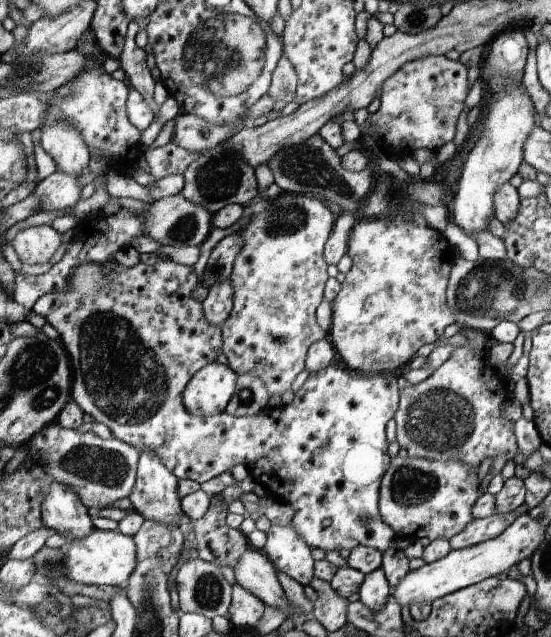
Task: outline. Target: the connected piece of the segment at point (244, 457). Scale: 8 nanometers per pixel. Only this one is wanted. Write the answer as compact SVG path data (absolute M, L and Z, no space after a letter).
M111 259L107 263L81 263L77 269L73 269L69 283L63 291L53 291L42 295L33 305L32 313L37 313L41 317L48 319L49 324L55 327L59 333L59 340L68 350L69 357L72 357L73 369L75 370L75 383L73 384L72 400L81 407L84 413L91 415L95 422L101 422L107 425L111 433L121 441L129 442L129 445L136 446L140 451L153 451L159 461L175 477L179 480L193 480L199 484L212 480L214 477L220 476L223 472L231 471L236 465L243 464L251 471L251 476L255 483L259 483L265 488L265 491L276 497L284 503L289 503L295 511L291 519L290 526L297 530L302 538L312 549L319 548L324 551L346 551L349 553L357 546L369 546L373 549L381 550L384 554L393 541L393 527L384 521L383 515L380 513L380 492L383 485L385 472L388 471L389 455L387 455L387 437L385 437L385 427L387 423L395 416L397 405L399 403L399 387L397 387L397 377L389 375L389 373L375 374L371 377L367 375L353 375L348 369L339 369L333 365L327 365L325 369L311 373L302 387L295 393L295 397L290 404L280 405L277 408L266 408L257 415L249 415L245 417L235 417L235 415L221 413L218 418L197 417L189 413L187 406L184 404L184 389L188 385L188 381L204 368L207 364L215 362L215 357L221 351L221 329L217 325L212 325L206 318L205 313L201 313L201 303L193 301L189 297L189 293L195 289L197 285L197 273L193 267L185 267L173 260L162 260L147 265L143 262L132 267L125 267L116 260Z

